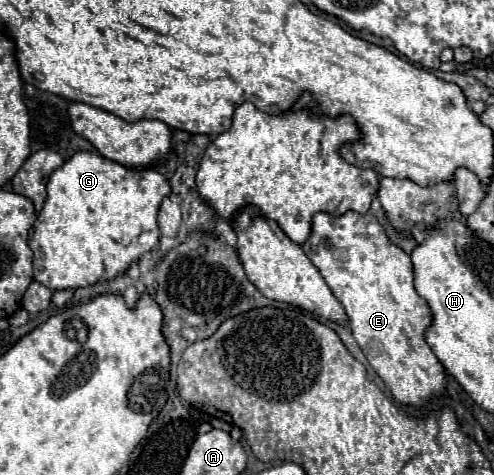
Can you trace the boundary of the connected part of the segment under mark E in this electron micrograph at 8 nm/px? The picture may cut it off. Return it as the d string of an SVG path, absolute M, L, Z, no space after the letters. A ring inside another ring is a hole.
M352 211L342 217L316 213L312 235L302 249L318 267L334 297L344 305L356 343L390 387L392 397L402 405L422 407L430 399L446 395L446 371L426 343L432 311L414 289L410 255L388 241L376 217Z

